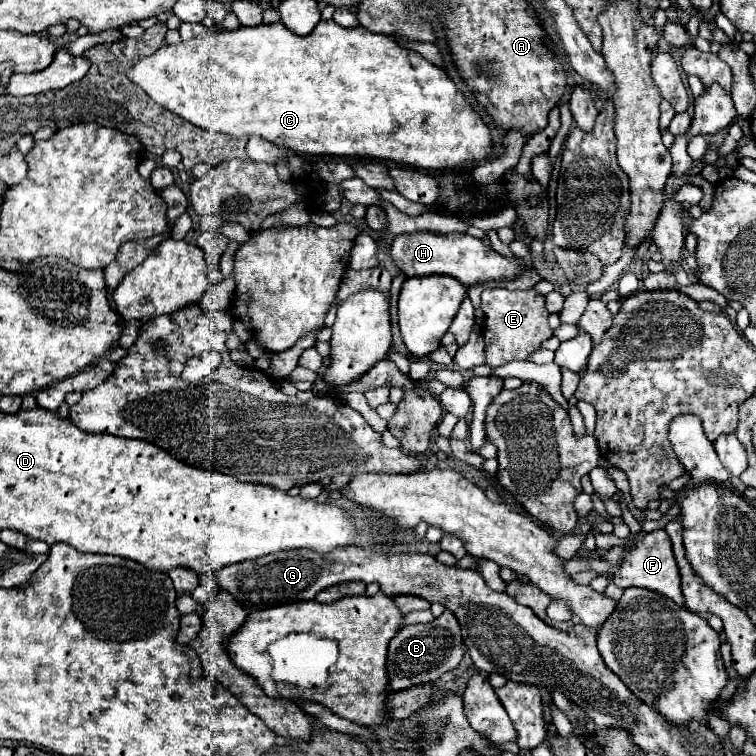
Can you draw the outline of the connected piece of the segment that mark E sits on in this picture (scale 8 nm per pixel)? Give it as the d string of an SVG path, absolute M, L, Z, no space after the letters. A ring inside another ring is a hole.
M492 288L482 292L484 310L484 342L486 342L486 364L506 364L512 360L528 360L528 356L540 348L544 340L552 336L548 326L546 296L536 290L506 290Z

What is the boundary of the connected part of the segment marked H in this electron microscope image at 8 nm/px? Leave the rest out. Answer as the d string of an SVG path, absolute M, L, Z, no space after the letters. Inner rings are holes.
M412 232L412 234L398 234L390 246L390 256L398 264L398 268L406 276L430 276L430 274L448 274L460 280L464 286L472 286L474 282L486 282L486 280L502 280L502 278L514 278L522 274L524 270L520 264L524 264L520 258L508 260L506 256L486 248L482 240L450 232Z

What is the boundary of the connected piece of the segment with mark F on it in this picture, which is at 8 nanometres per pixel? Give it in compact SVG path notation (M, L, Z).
M666 530L648 532L640 540L636 540L636 544L624 556L620 568L612 574L610 580L620 588L640 586L640 588L656 590L656 592L672 598L676 604L684 606L684 596L682 596L682 590L680 590L680 574L678 574L678 566L676 566L676 560L674 560L674 554L672 554L672 544L670 544Z

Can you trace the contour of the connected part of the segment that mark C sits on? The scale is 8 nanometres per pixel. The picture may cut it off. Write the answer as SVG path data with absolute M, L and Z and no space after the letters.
M322 20L308 36L292 34L282 22L276 24L258 24L258 26L240 26L238 30L220 30L218 34L204 32L202 36L196 36L192 40L182 40L180 44L162 46L154 54L142 58L138 64L134 64L128 70L128 78L140 86L156 104L164 106L172 114L178 114L186 122L192 122L194 126L206 128L210 132L222 132L230 138L262 138L278 148L292 150L300 156L366 156L366 158L378 158L378 160L390 160L396 164L412 166L412 168L424 168L424 170L458 170L464 168L464 164L480 164L488 160L494 152L494 144L490 142L490 128L480 120L480 116L470 108L462 92L456 88L456 84L446 76L446 72L432 62L424 60L418 52L406 50L398 46L394 40L386 38L384 34L368 32L362 26L356 28L342 28L334 20Z

